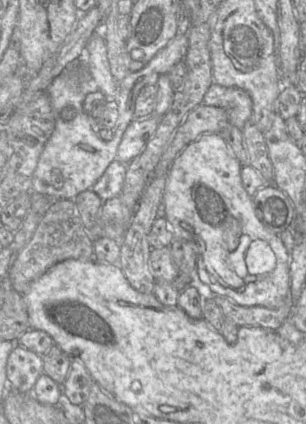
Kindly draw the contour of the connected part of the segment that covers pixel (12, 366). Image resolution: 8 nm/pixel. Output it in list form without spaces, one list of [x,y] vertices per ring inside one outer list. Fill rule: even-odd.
[[[14,346],[6,364],[8,385],[11,388],[28,393],[43,373],[42,356],[22,346]]]

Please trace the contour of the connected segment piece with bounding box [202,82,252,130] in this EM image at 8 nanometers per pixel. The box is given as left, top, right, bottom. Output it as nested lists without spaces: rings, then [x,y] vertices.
[[[213,82],[206,91],[202,104],[224,109],[229,122],[241,130],[252,116],[249,93],[237,87],[225,87]]]

